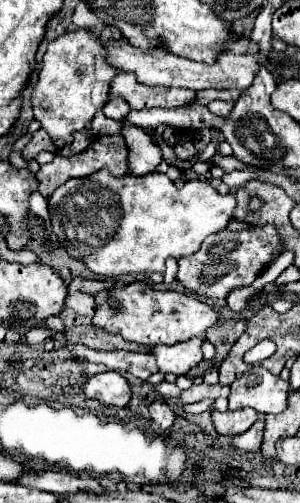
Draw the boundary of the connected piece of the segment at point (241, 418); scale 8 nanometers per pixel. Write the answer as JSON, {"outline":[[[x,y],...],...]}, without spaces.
{"outline":[[[238,409],[238,411],[212,411],[212,423],[218,435],[240,435],[254,425],[258,413],[254,409]]]}

